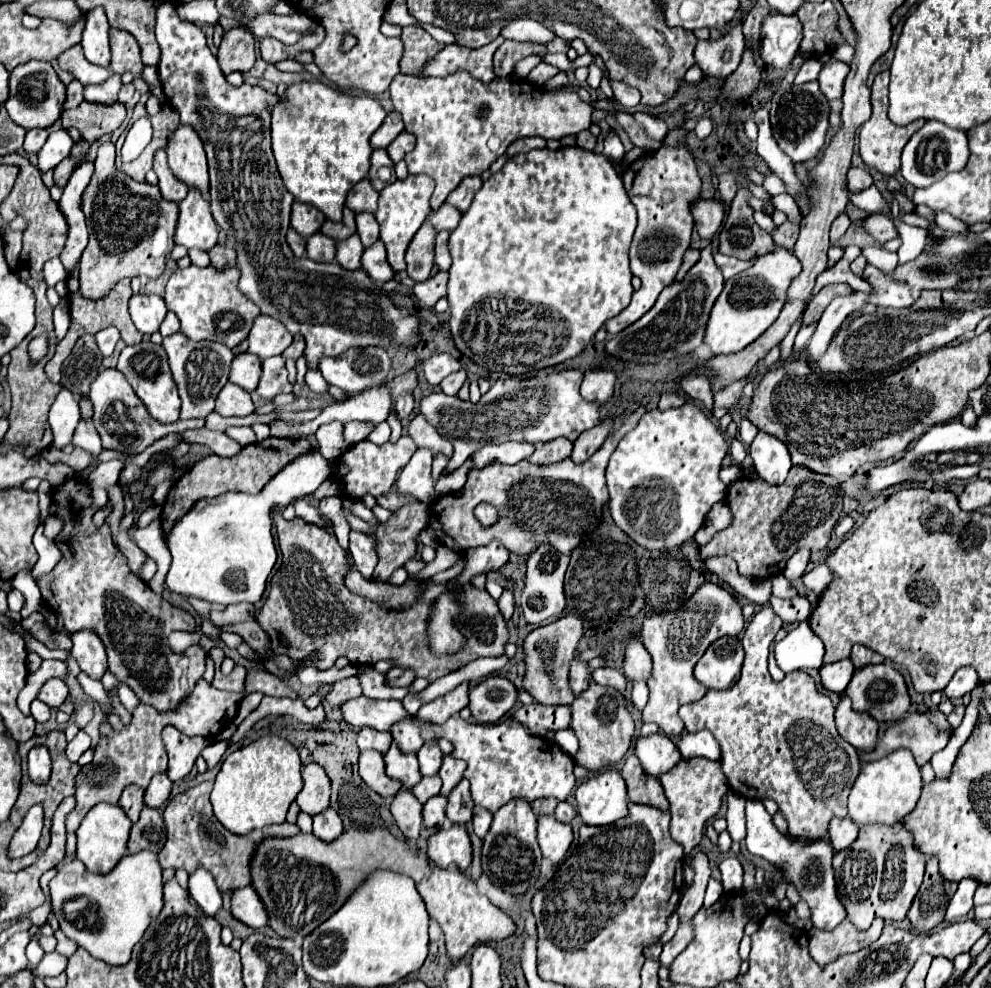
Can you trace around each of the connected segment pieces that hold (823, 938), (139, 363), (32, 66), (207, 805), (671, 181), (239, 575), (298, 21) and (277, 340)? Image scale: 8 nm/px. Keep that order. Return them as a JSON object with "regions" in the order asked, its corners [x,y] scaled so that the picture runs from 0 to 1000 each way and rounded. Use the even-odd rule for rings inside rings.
{"regions":[[[[883,929],[879,939],[873,943],[865,941],[857,931],[851,931],[841,941],[818,939],[816,941],[818,970],[822,970],[824,976],[835,978],[839,972],[843,972],[849,966],[857,966],[857,964],[865,964],[869,960],[875,960],[875,955],[879,955],[887,949],[889,939],[891,939],[889,929]]],[[[148,340],[138,350],[126,350],[122,360],[120,360],[118,374],[126,379],[126,383],[132,389],[132,393],[136,395],[136,399],[142,403],[142,407],[146,409],[146,413],[150,415],[150,419],[156,425],[160,425],[164,429],[173,429],[173,427],[177,427],[181,423],[183,405],[181,405],[181,399],[179,399],[177,387],[173,385],[169,358],[166,358],[166,354],[162,350],[154,348]]],[[[31,61],[23,67],[19,65],[11,73],[11,77],[9,77],[9,99],[5,103],[5,109],[11,117],[11,121],[25,132],[49,130],[58,119],[62,119],[64,97],[66,97],[66,87],[58,79],[53,67],[49,63]]],[[[203,791],[203,794],[195,796],[193,800],[177,806],[169,814],[169,818],[166,818],[169,852],[166,852],[164,860],[160,862],[160,872],[162,872],[162,879],[177,879],[177,881],[187,879],[189,883],[195,883],[199,877],[205,877],[215,885],[219,899],[223,903],[229,903],[229,901],[251,897],[253,887],[251,887],[249,879],[253,872],[253,862],[257,860],[261,850],[265,850],[269,846],[282,846],[282,848],[298,846],[298,844],[302,844],[302,838],[300,838],[300,834],[286,832],[286,834],[269,836],[265,840],[255,840],[249,846],[239,846],[239,844],[231,842],[221,830],[217,830],[217,834],[215,834],[215,820],[213,820],[213,812],[211,812],[213,798],[215,798],[215,791]]],[[[681,130],[673,136],[673,146],[669,150],[643,160],[631,170],[631,176],[627,178],[631,192],[643,211],[643,231],[635,251],[635,271],[639,279],[647,281],[647,291],[639,296],[637,308],[625,320],[610,326],[610,334],[617,340],[625,338],[629,332],[645,324],[649,316],[657,314],[657,308],[661,308],[665,296],[675,289],[677,283],[681,283],[681,277],[697,247],[699,221],[695,209],[701,200],[705,200],[707,182],[689,138],[689,130]]],[[[312,457],[277,480],[261,500],[223,500],[201,506],[193,518],[177,530],[166,547],[175,563],[166,585],[171,597],[227,613],[239,609],[261,609],[267,599],[269,583],[280,567],[273,540],[275,514],[288,514],[302,504],[314,502],[330,482],[330,466],[322,457]]],[[[298,12],[292,16],[265,14],[265,16],[255,18],[253,22],[243,22],[243,26],[253,30],[259,38],[275,36],[275,38],[284,40],[286,45],[298,45],[306,34],[314,32],[320,26],[320,22],[308,14]]],[[[263,318],[255,326],[255,332],[253,332],[253,338],[249,344],[251,344],[249,356],[267,364],[267,362],[284,358],[296,346],[296,340],[282,324]]]]}

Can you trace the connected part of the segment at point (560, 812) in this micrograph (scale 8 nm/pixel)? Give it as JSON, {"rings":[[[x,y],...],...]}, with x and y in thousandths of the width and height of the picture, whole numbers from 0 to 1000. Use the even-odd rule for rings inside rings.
{"rings":[[[564,812],[562,820],[560,820],[560,828],[562,828],[564,832],[574,834],[580,826],[582,826],[582,818],[580,818],[578,814],[574,814],[574,812]]]}

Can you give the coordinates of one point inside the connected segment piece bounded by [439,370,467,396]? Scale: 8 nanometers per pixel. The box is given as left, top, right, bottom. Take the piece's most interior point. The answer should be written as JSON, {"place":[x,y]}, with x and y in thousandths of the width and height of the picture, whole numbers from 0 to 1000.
{"place":[455,389]}

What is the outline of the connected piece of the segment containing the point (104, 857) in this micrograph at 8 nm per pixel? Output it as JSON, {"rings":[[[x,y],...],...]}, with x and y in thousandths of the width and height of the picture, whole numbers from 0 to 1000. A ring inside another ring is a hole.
{"rings":[[[98,814],[88,822],[80,840],[78,840],[78,868],[96,885],[108,885],[128,862],[132,830],[120,816]]]}

